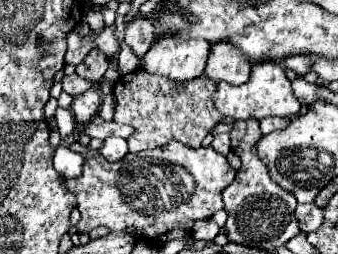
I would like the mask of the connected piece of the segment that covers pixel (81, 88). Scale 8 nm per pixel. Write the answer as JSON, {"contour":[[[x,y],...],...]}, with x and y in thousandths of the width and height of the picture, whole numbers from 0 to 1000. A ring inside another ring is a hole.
{"contour":[[[213,291],[213,299],[189,299],[183,346],[189,346],[189,362],[201,362],[207,378],[225,378],[225,370],[249,370],[260,346],[272,346],[272,323],[260,323],[260,315],[231,307],[225,291]]]}

